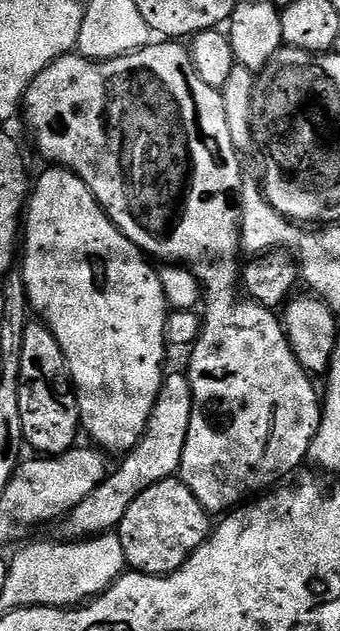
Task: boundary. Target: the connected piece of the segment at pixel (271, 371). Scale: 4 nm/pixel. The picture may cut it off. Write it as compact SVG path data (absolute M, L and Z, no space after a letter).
M166 39L161 43L162 45L156 45L156 43L149 43L143 46L142 49L136 50L134 53L124 54L118 58L108 58L105 61L93 61L86 57L79 55L77 52L71 51L66 56L58 57L52 64L47 66L46 69L40 71L38 75L31 81L31 85L26 89L26 96L24 98L24 113L26 109L26 125L30 128L30 133L34 136L34 145L38 148L38 153L42 157L47 157L50 163L63 169L68 169L70 172L76 174L82 182L92 191L94 200L98 202L98 205L108 216L114 226L121 231L121 233L133 243L137 249L141 249L146 254L147 258L153 259L155 262L166 261L167 266L170 267L185 267L194 274L196 280L198 280L199 286L204 290L204 305L206 301L206 313L204 312L204 324L201 333L198 334L197 341L194 342L190 353L190 369L188 368L188 376L190 379L190 386L192 387L192 423L188 423L188 443L184 443L184 455L182 456L182 467L180 470L180 479L188 487L188 491L192 491L192 495L196 495L196 499L206 509L207 513L211 515L222 515L227 511L233 511L243 503L249 502L251 499L257 498L259 495L265 494L267 491L273 490L298 464L303 460L304 462L310 456L310 448L314 442L314 436L316 431L320 427L320 419L322 418L322 402L320 400L320 393L314 390L311 374L306 372L306 368L296 359L294 349L290 345L290 341L286 337L286 330L283 322L278 321L275 310L266 309L262 305L257 305L256 302L249 299L243 299L240 296L240 260L238 261L238 253L242 249L242 214L240 212L240 198L242 196L242 182L244 180L244 174L242 174L242 161L240 158L240 150L232 143L232 134L228 132L228 119L224 116L224 99L221 92L212 87L208 87L208 83L204 83L204 79L200 79L200 75L196 71L194 66L194 60L190 58L189 48L185 44L179 43L174 39Z

